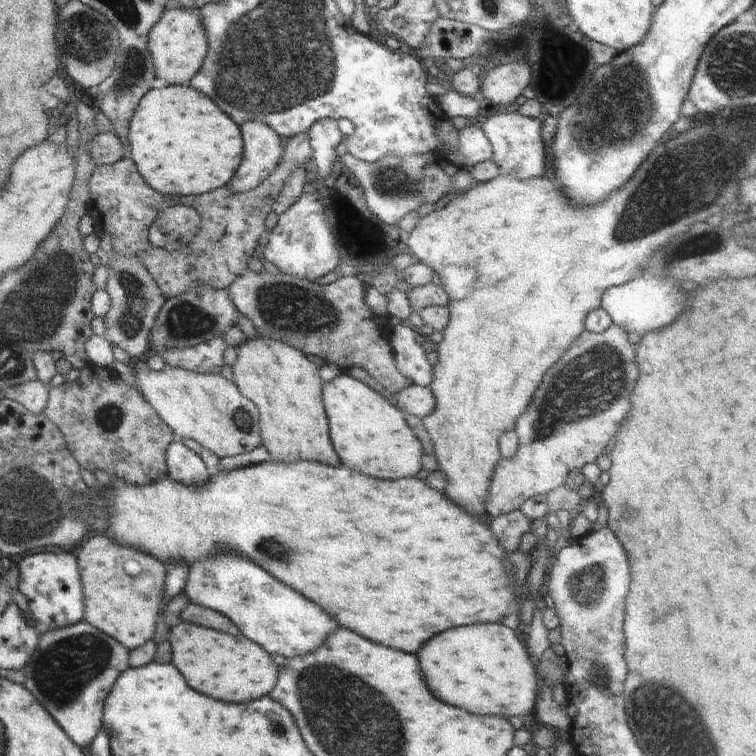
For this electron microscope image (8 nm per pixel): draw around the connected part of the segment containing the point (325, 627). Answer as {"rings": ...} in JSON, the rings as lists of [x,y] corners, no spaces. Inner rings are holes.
{"rings":[[[218,554],[216,558],[210,558],[210,560],[206,560],[206,562],[194,563],[192,568],[190,568],[184,588],[184,594],[188,597],[190,603],[194,603],[197,605],[202,605],[208,607],[209,609],[215,610],[224,616],[227,616],[240,630],[241,634],[247,636],[250,640],[253,640],[258,646],[261,646],[266,652],[269,654],[281,654],[286,658],[293,656],[298,656],[307,652],[312,652],[315,648],[318,648],[322,643],[325,642],[327,636],[332,632],[336,631],[340,628],[337,624],[337,621],[333,619],[329,615],[329,613],[325,613],[320,605],[313,603],[311,600],[308,600],[306,597],[303,597],[302,594],[296,592],[293,588],[282,584],[279,580],[276,580],[269,572],[264,572],[262,568],[258,568],[256,564],[252,564],[248,559],[240,556],[232,556],[232,554]]]}

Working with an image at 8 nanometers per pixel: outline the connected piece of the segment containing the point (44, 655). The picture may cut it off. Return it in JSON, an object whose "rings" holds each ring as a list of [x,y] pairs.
{"rings":[[[82,620],[80,623],[45,632],[24,667],[25,688],[46,704],[53,719],[78,744],[90,746],[103,728],[104,700],[112,693],[117,679],[128,670],[128,652],[114,637]]]}

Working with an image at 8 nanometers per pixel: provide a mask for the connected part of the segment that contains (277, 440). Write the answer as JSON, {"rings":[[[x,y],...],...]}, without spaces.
{"rings":[[[260,334],[243,340],[235,349],[237,358],[232,365],[233,383],[256,405],[262,445],[271,454],[272,461],[310,461],[338,466],[340,460],[332,448],[323,403],[324,381],[318,374],[319,368],[287,342],[262,337]]]}

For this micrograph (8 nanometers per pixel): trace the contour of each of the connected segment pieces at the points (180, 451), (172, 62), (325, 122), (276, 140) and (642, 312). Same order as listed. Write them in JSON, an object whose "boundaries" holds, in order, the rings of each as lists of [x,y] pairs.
{"boundaries":[[[[177,438],[167,448],[167,474],[179,483],[203,485],[208,483],[211,470],[206,468],[200,455],[186,447]]],[[[176,5],[158,19],[158,22],[153,26],[152,32],[148,38],[148,50],[153,62],[153,71],[155,78],[162,78],[170,85],[182,85],[182,82],[191,79],[192,75],[197,72],[201,64],[205,60],[205,52],[207,51],[207,38],[205,29],[201,23],[199,10],[183,9],[181,5]]],[[[333,118],[317,120],[307,130],[307,135],[312,149],[310,164],[318,172],[315,181],[324,181],[337,161],[336,147],[343,142],[344,135],[338,128],[338,121]]],[[[262,121],[241,127],[244,152],[240,166],[226,185],[234,193],[255,189],[278,166],[283,155],[280,137]]],[[[642,276],[632,278],[622,286],[608,288],[602,296],[602,308],[610,314],[614,324],[620,324],[626,332],[652,332],[670,324],[682,310],[682,290],[666,280],[646,280]]]]}

